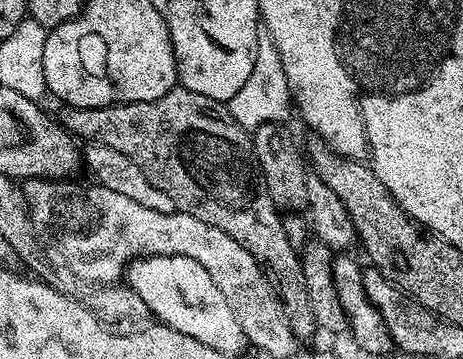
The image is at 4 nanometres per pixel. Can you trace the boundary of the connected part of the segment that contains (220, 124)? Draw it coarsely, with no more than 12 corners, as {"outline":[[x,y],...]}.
{"outline":[[176,85],[62,125],[129,156],[178,213],[258,260],[300,340],[300,255],[255,180],[248,131]]}

